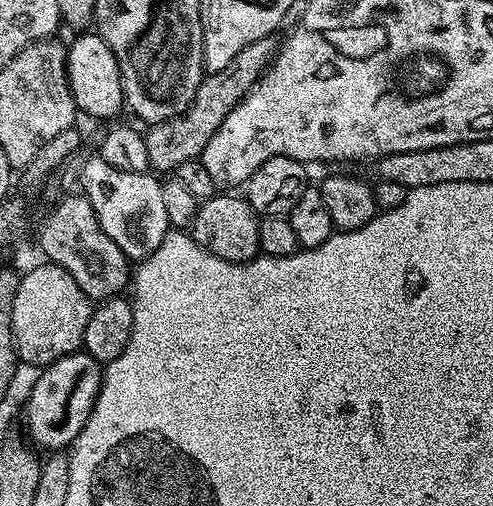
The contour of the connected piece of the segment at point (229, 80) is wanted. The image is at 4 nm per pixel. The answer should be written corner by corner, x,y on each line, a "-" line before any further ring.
271,36
261,38
257,42
245,46
245,50
241,50
241,54
237,54
237,58
233,58
233,62
229,62
229,66
216,72
207,72
197,86
193,102
183,115
160,124
152,124
146,129
147,163
156,173
174,173
175,168
181,166
181,162
198,160
202,157
209,138
213,138
213,134
217,132
221,122
225,122
229,110
233,110
233,106
243,100
243,95
251,89
257,77
264,71
269,57
277,48
276,41
273,41

